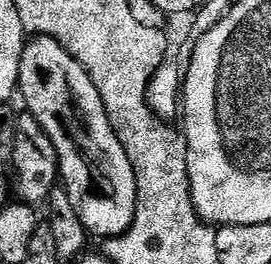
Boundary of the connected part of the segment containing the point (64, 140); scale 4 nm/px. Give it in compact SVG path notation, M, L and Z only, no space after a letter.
M51 37L41 38L40 47L32 43L23 48L20 56L19 94L24 94L27 114L34 116L42 129L50 137L56 150L58 175L62 186L68 191L70 202L81 219L87 234L101 235L101 240L107 241L121 236L131 225L135 217L136 183L134 167L126 155L126 149L119 141L114 126L106 113L106 105L94 87L90 73L83 64L71 55L62 44Z

